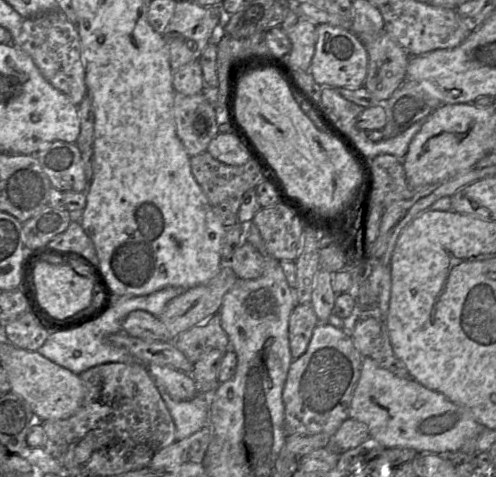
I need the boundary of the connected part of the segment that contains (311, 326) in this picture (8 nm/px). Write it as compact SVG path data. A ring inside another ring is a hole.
M297 303L289 319L289 345L293 360L304 354L319 320L311 303Z

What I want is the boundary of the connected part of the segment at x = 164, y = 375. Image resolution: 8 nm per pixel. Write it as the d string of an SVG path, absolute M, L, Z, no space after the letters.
M157 364L146 367L155 384L163 386L175 400L189 400L199 393L198 385L191 374Z

